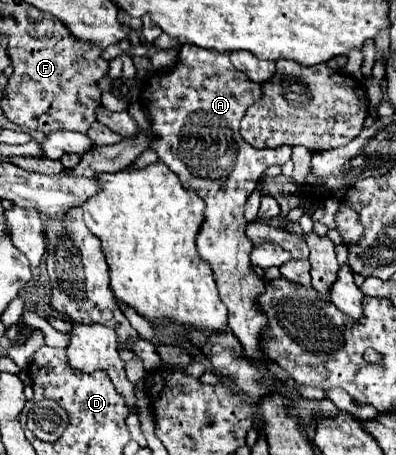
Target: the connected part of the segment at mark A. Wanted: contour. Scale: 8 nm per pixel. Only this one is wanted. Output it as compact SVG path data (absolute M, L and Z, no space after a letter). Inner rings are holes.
M184 44L180 48L178 62L172 70L168 72L158 72L150 78L146 84L142 98L148 106L150 114L150 128L152 128L152 138L150 138L150 148L158 154L158 158L180 178L182 186L194 194L198 194L204 204L206 204L206 220L204 226L200 228L200 234L196 238L198 254L202 260L206 260L214 272L214 280L220 292L220 300L228 306L228 322L232 334L240 340L242 350L248 360L254 362L254 366L268 368L270 360L266 358L262 340L266 338L268 332L268 318L258 306L258 296L266 290L264 280L254 272L252 262L250 262L250 252L254 244L246 238L244 234L244 202L246 198L254 192L258 178L262 172L272 166L272 164L286 164L292 156L292 146L280 146L280 148L252 148L244 138L240 138L240 118L244 116L244 110L260 100L262 86L258 82L252 82L244 72L236 70L230 62L228 52L216 52L216 50L204 50L200 46Z

